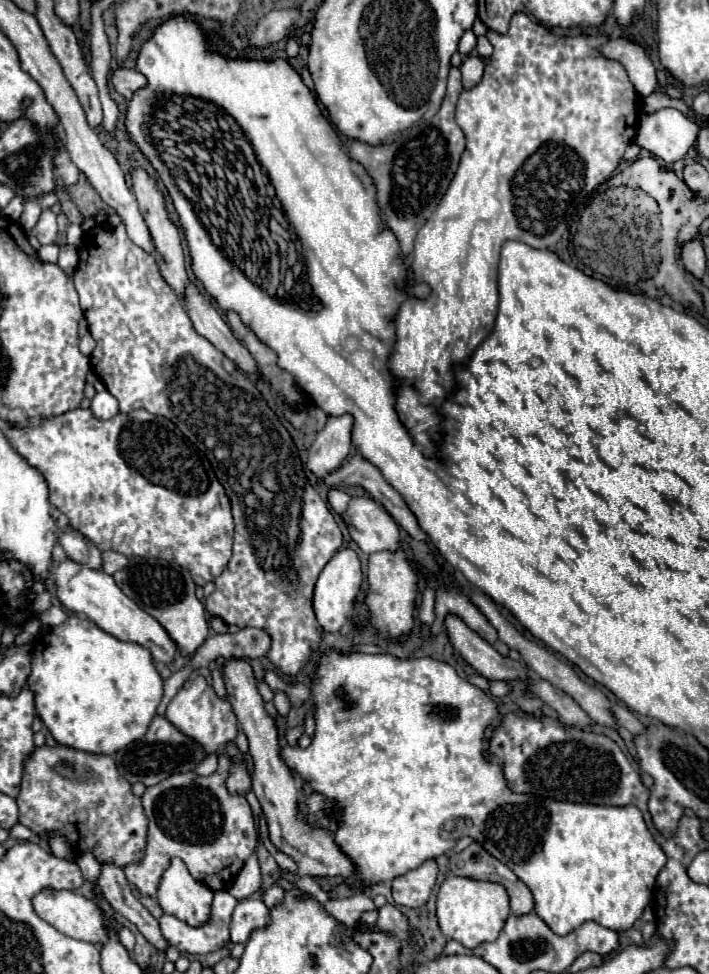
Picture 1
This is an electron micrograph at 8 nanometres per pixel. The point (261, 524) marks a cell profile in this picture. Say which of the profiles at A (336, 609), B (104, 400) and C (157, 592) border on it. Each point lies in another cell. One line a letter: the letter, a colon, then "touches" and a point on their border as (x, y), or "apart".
A: touches (314, 587)
B: touches (115, 398)
C: touches (205, 609)

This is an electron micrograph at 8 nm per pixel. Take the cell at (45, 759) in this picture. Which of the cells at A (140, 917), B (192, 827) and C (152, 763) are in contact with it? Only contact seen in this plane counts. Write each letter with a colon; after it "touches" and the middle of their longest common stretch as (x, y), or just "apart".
A: touches (113, 864)
B: touches (146, 834)
C: touches (118, 772)

